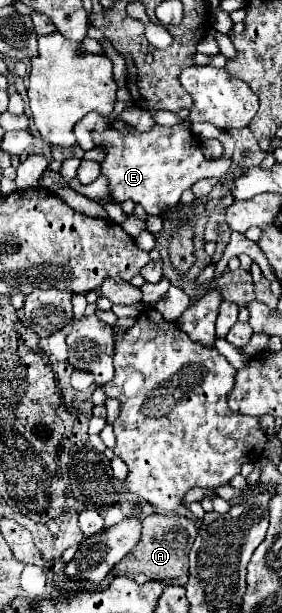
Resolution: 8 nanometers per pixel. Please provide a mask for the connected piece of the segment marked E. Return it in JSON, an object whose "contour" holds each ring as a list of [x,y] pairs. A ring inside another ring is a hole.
{"contour":[[[188,119],[174,127],[152,125],[146,133],[132,127],[126,131],[110,127],[104,133],[92,133],[92,139],[94,145],[106,153],[100,163],[100,173],[108,177],[108,189],[114,201],[122,203],[130,199],[142,205],[148,215],[158,215],[162,209],[178,205],[180,195],[200,179],[222,179],[232,165],[228,159],[214,161],[202,155],[200,141],[194,139]]]}

